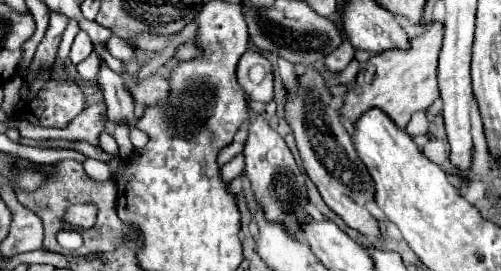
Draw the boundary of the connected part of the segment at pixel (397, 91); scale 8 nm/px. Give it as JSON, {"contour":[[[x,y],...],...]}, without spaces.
{"contour":[[[434,21],[424,33],[410,39],[408,49],[388,49],[372,55],[358,73],[358,81],[348,87],[342,117],[354,123],[370,107],[380,107],[388,113],[398,127],[406,127],[414,111],[426,111],[438,97],[438,53],[444,41],[444,25]]]}

